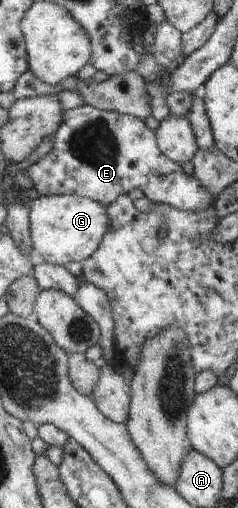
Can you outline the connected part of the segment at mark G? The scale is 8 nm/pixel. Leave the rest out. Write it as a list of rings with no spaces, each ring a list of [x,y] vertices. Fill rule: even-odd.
[[[40,196],[28,203],[31,236],[36,251],[49,264],[70,263],[91,258],[110,229],[110,216],[104,204],[80,196]]]

